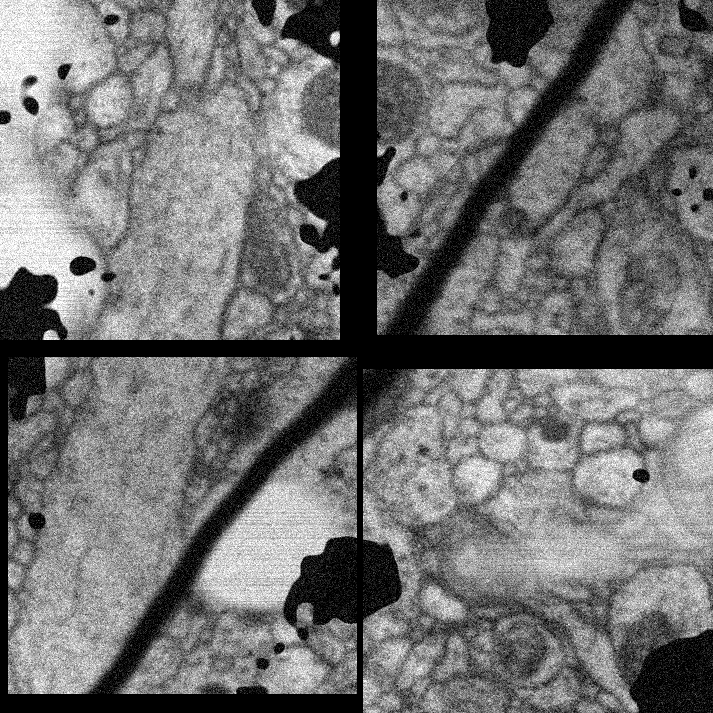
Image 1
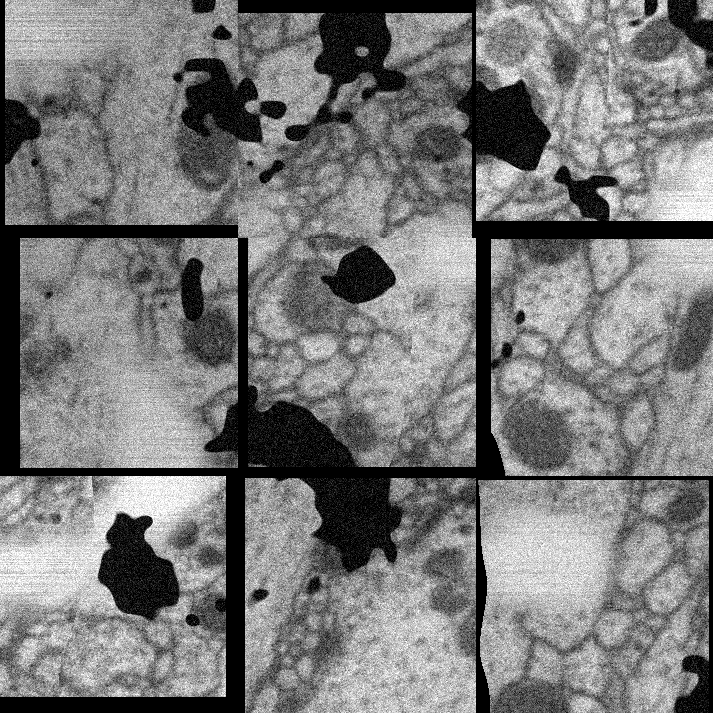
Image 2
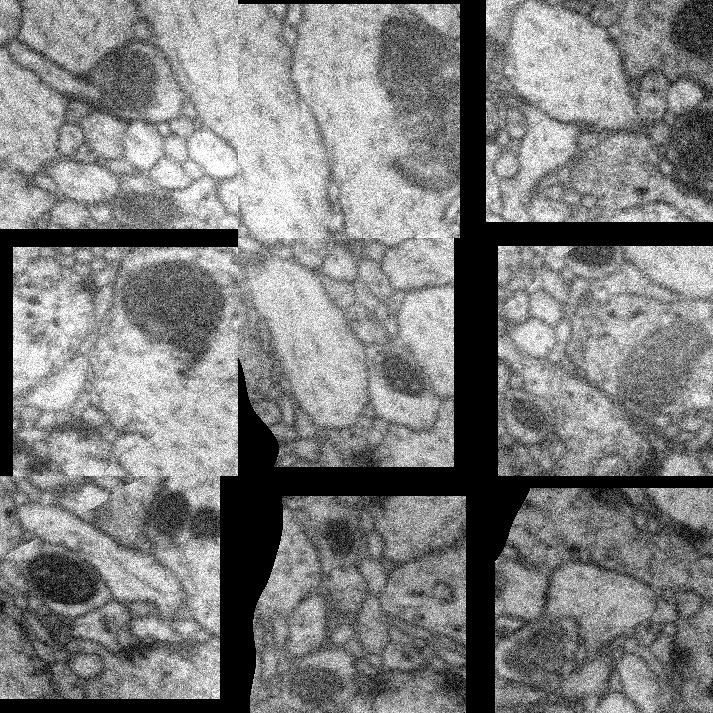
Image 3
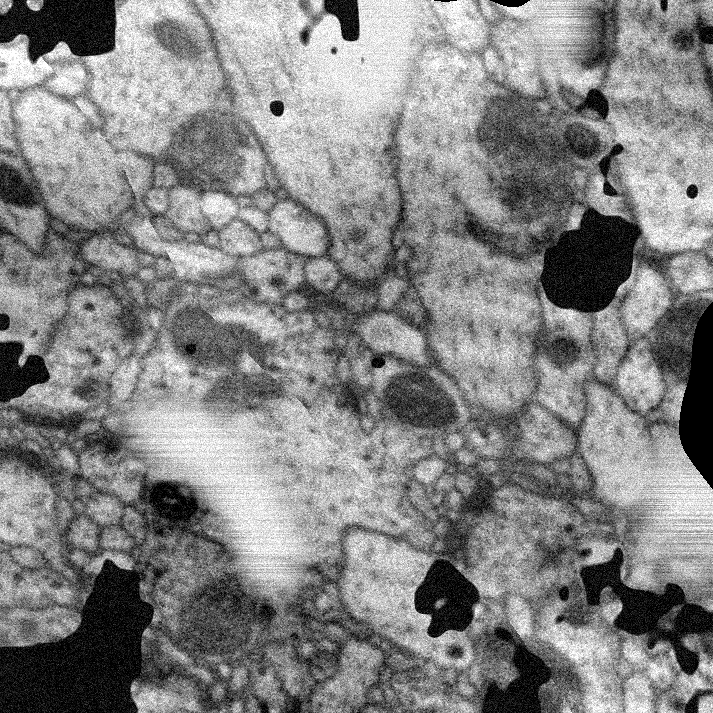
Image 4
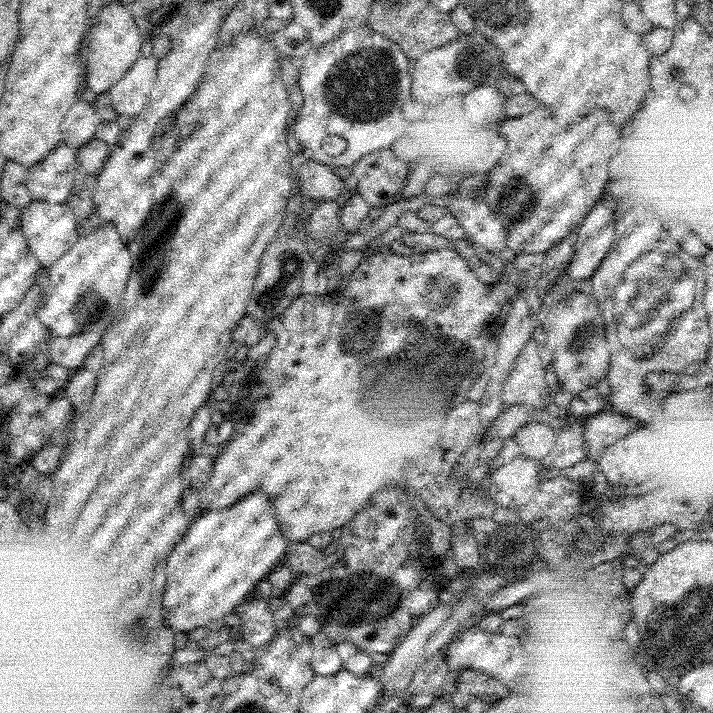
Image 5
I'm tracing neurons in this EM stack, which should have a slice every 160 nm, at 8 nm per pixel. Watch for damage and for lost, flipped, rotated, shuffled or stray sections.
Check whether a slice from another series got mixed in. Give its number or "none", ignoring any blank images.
none

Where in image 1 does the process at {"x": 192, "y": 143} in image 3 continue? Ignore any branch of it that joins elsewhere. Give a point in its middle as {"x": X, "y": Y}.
{"x": 323, "y": 124}

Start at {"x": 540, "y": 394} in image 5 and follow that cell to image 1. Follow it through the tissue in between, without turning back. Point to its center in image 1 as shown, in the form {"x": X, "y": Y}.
{"x": 469, "y": 382}

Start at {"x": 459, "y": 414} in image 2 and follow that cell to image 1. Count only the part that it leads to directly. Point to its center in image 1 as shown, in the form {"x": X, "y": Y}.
{"x": 572, "y": 253}

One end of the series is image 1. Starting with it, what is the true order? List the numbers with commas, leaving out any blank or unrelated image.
1, 5, 2, 4, 3

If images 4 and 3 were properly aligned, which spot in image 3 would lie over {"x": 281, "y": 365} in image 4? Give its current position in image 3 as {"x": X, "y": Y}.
{"x": 226, "y": 312}

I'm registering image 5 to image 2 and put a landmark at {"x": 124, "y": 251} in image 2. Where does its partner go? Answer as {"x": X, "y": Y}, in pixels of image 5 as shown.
{"x": 277, "y": 11}

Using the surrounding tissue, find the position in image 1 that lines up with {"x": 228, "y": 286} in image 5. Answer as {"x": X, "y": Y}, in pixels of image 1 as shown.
{"x": 203, "y": 312}

